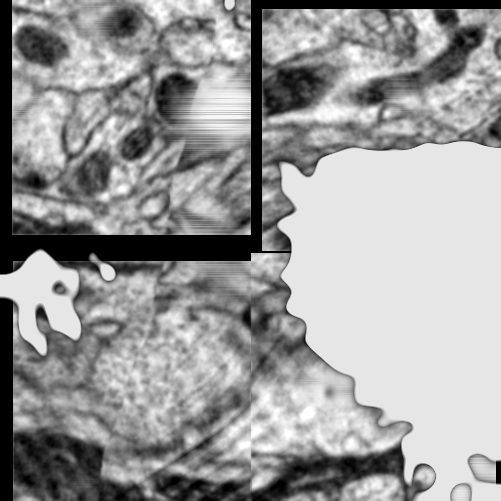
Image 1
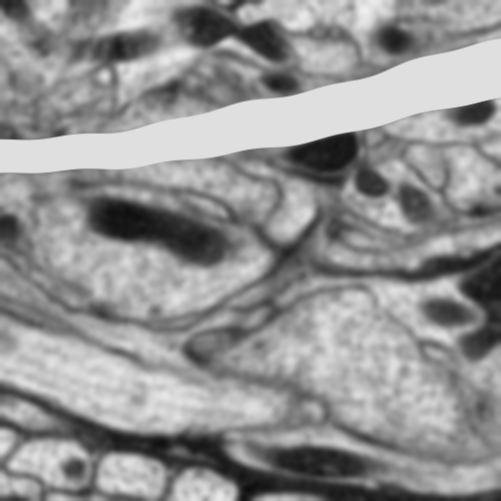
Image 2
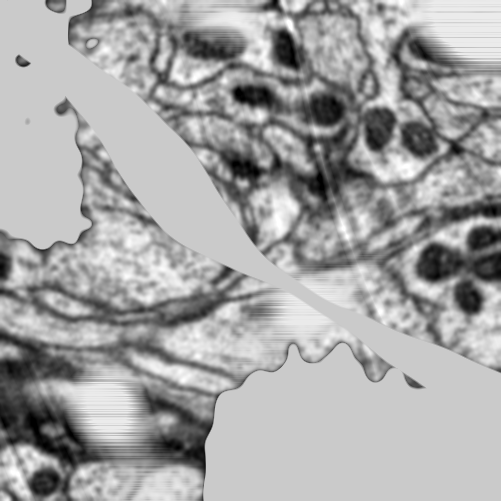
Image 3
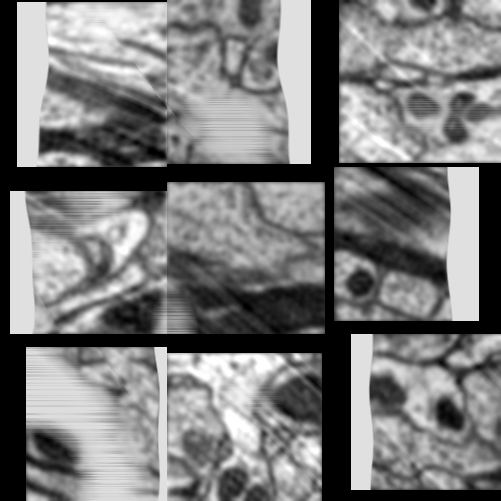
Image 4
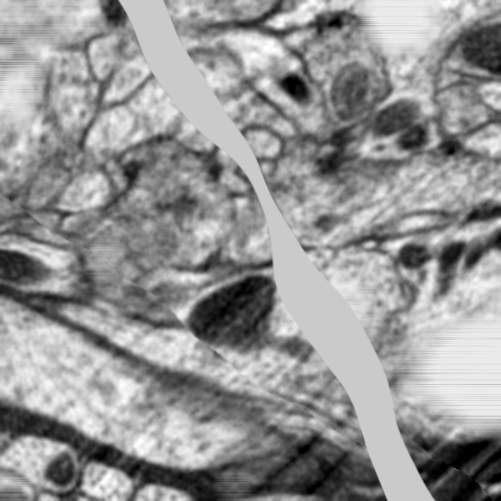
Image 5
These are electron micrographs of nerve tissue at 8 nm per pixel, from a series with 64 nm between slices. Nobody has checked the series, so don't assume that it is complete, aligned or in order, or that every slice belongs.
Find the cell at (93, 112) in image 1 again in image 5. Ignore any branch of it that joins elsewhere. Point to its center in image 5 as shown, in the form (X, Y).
(463, 111)

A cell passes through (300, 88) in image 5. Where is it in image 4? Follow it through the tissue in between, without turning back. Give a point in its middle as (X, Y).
(430, 397)

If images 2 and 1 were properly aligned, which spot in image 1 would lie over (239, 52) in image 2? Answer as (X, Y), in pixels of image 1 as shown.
(284, 122)

